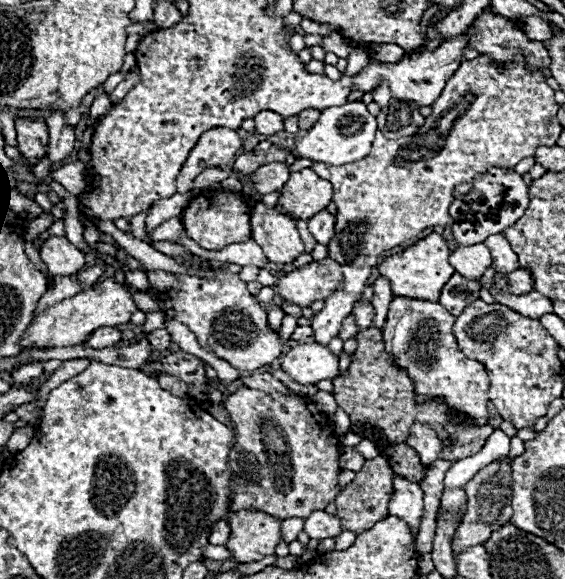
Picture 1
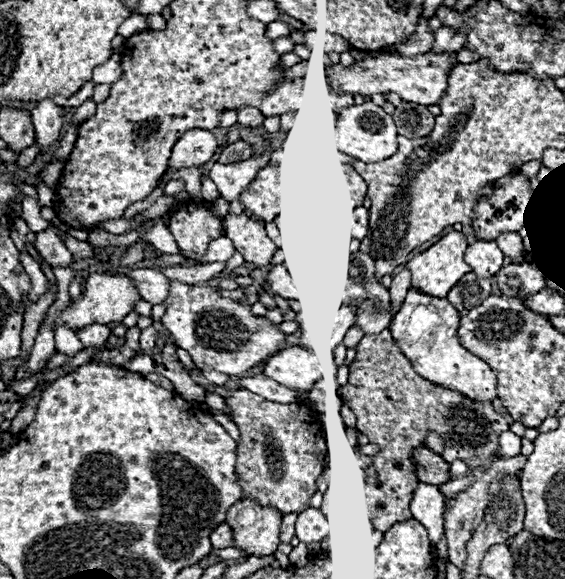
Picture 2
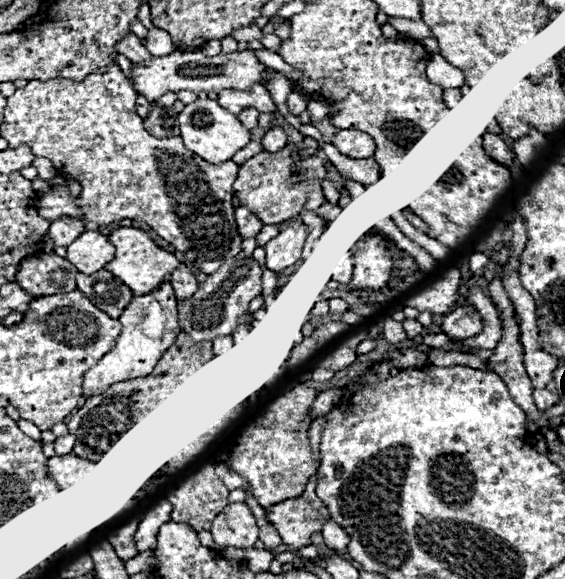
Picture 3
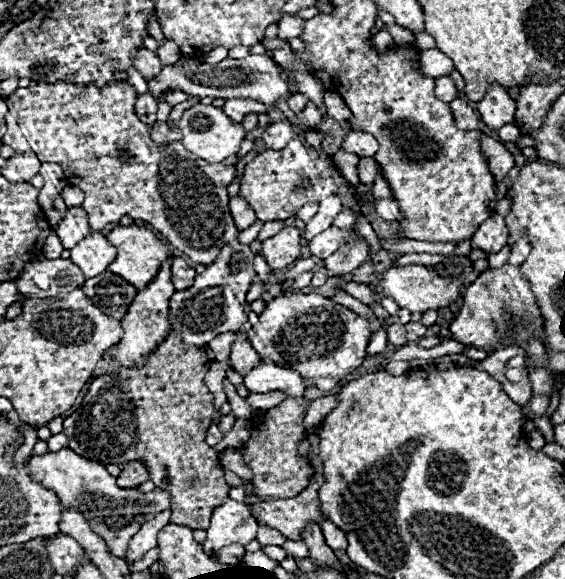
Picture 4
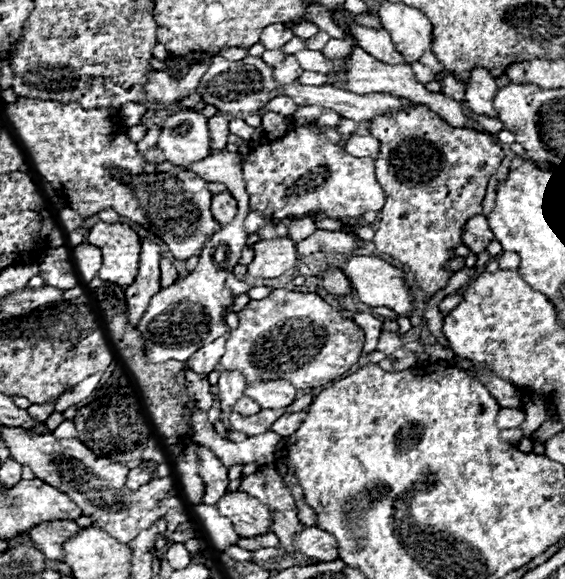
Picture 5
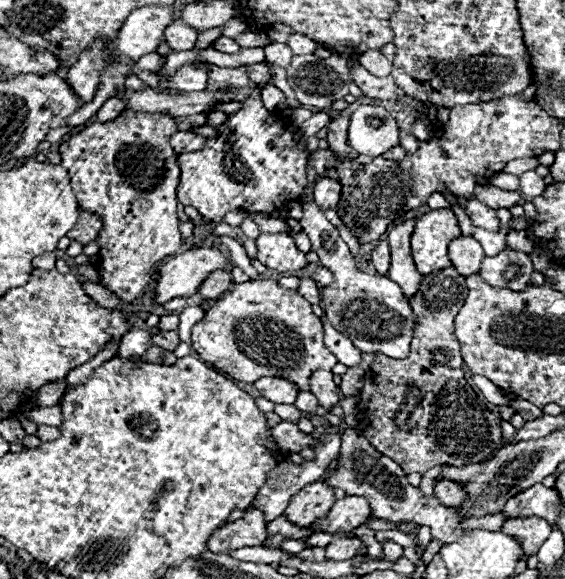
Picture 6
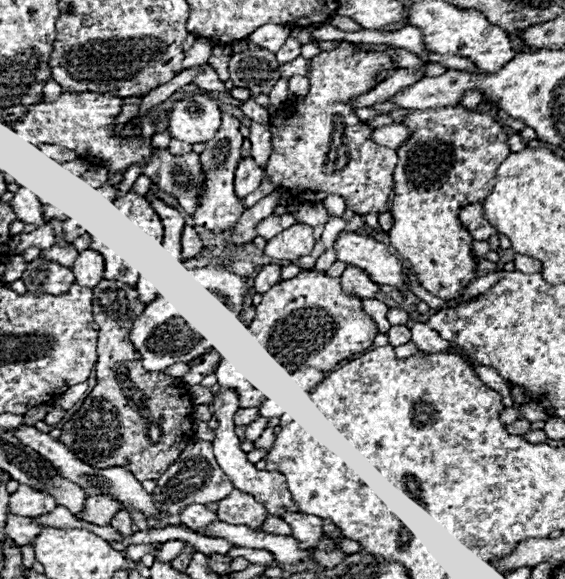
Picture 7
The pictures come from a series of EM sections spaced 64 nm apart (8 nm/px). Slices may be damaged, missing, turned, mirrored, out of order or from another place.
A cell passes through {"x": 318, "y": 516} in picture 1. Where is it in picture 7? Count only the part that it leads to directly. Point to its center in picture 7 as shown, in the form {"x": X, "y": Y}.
{"x": 196, "y": 516}

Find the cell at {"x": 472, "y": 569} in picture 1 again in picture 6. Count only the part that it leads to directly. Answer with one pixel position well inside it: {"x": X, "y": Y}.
{"x": 531, "y": 532}

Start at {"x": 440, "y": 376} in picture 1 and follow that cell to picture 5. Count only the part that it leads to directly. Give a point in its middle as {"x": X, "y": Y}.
{"x": 139, "y": 295}

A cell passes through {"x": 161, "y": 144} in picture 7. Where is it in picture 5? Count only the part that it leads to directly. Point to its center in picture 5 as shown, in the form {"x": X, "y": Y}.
{"x": 152, "y": 136}

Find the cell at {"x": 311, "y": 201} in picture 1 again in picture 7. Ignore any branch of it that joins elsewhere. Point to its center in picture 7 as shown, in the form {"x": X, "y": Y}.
{"x": 321, "y": 148}

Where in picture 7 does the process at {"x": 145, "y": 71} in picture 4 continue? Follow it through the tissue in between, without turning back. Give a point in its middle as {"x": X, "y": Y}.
{"x": 209, "y": 81}

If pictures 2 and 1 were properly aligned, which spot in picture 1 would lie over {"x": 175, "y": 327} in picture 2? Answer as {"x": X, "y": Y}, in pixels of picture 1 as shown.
{"x": 193, "y": 327}

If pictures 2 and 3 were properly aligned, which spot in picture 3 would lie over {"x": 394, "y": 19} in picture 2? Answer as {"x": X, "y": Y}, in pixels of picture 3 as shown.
{"x": 168, "y": 13}

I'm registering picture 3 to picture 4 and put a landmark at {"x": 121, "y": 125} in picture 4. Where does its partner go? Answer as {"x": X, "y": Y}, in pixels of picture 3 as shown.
{"x": 119, "y": 123}

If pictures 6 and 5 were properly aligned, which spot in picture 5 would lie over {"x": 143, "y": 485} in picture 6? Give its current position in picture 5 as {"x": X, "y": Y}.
{"x": 409, "y": 491}

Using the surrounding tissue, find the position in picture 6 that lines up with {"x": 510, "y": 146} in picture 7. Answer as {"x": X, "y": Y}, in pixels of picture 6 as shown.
{"x": 63, "y": 157}

